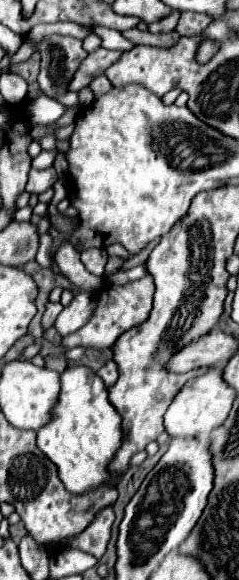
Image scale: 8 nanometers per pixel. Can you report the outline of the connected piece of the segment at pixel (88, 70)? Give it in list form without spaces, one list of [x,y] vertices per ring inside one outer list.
[[[104,47],[96,49],[94,53],[88,53],[86,59],[82,59],[78,71],[74,73],[72,81],[70,81],[70,87],[68,91],[80,91],[82,87],[88,87],[90,81],[98,75],[102,75],[114,61],[118,61],[122,53],[116,53],[116,51],[106,51]]]

